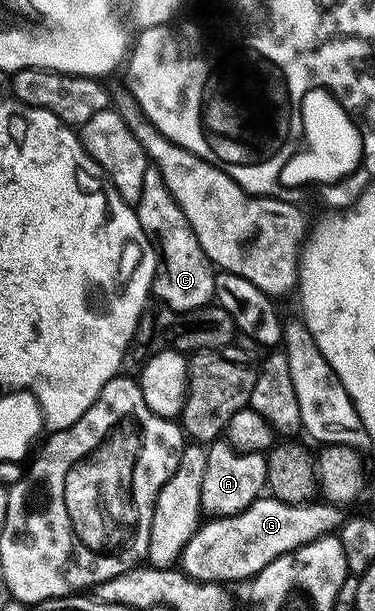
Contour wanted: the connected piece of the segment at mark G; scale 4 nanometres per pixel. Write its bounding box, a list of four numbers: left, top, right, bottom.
[180,496,348,584]

